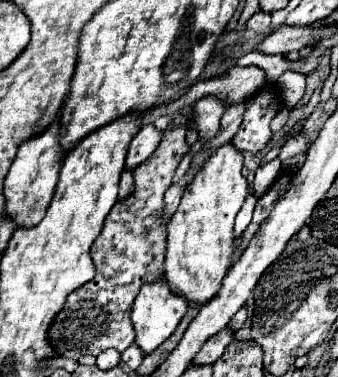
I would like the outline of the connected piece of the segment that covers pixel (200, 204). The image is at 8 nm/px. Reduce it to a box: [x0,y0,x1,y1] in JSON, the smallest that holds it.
[166,144,250,304]

